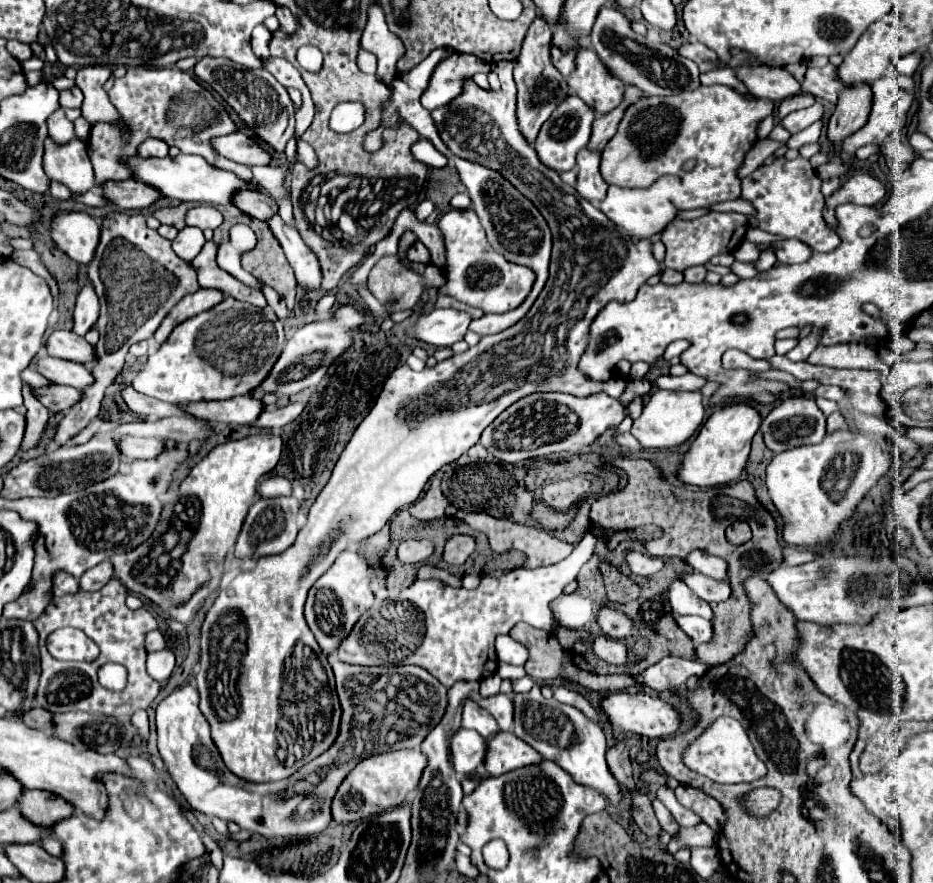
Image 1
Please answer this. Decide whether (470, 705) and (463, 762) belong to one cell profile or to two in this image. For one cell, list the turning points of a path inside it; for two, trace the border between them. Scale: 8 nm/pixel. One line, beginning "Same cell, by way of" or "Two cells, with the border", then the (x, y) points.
Two cells, with the border (461, 728), (467, 730), (474, 730), (475, 732), (478, 732), (480, 735), (482, 735), (484, 739), (487, 740)

